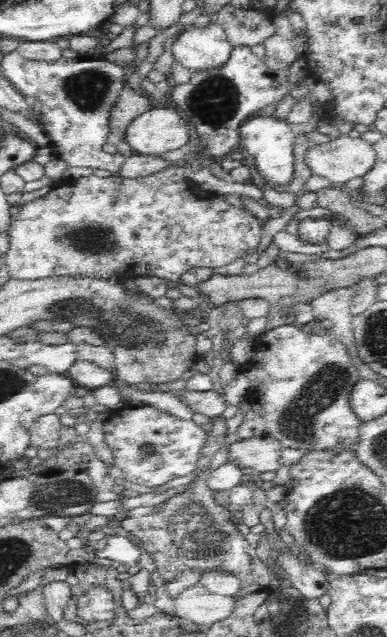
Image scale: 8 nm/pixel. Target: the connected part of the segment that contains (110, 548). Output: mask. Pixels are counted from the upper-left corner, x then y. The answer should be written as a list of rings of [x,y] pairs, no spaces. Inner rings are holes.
[[[115,534],[104,540],[92,558],[100,563],[122,563],[133,571],[141,569],[138,563],[141,552],[128,537]]]

